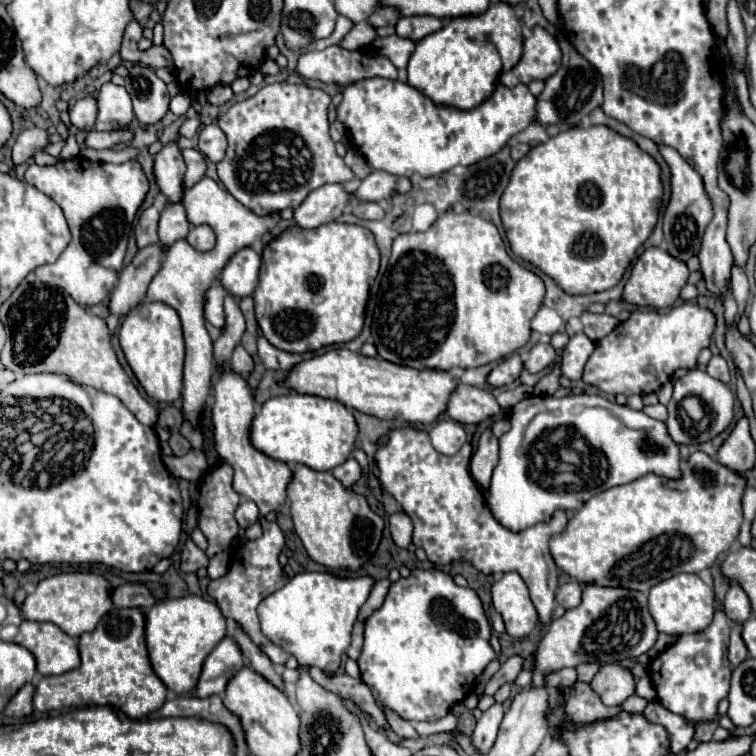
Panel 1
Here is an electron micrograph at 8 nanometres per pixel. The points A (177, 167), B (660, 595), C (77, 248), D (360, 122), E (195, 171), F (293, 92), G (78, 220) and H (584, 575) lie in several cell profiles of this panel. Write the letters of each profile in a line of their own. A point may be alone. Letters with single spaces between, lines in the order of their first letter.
A
B
C G
D
E
F
H

